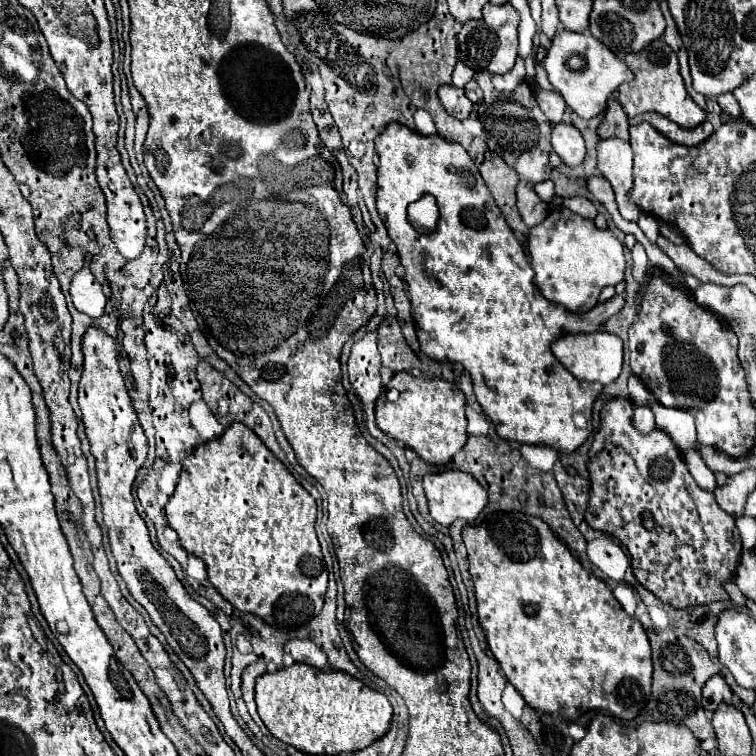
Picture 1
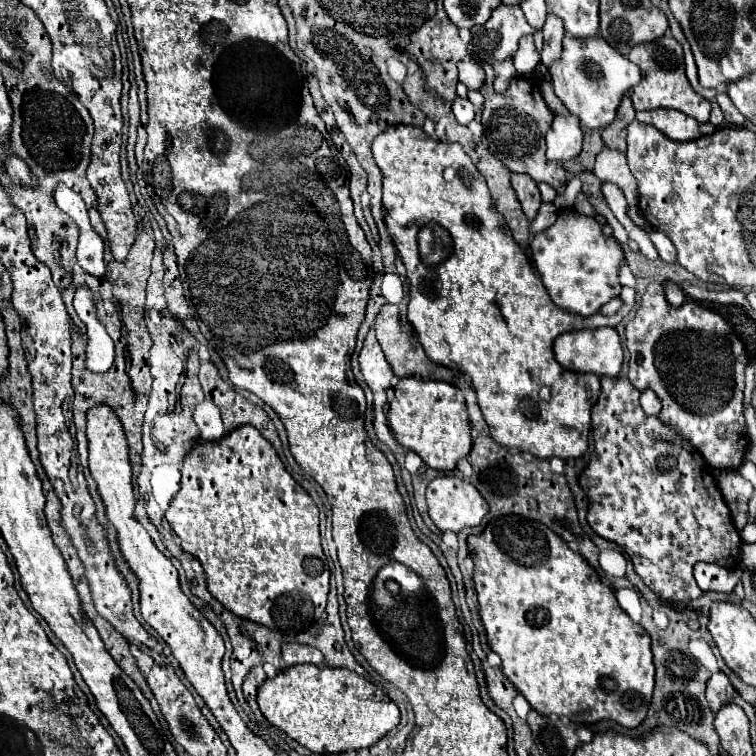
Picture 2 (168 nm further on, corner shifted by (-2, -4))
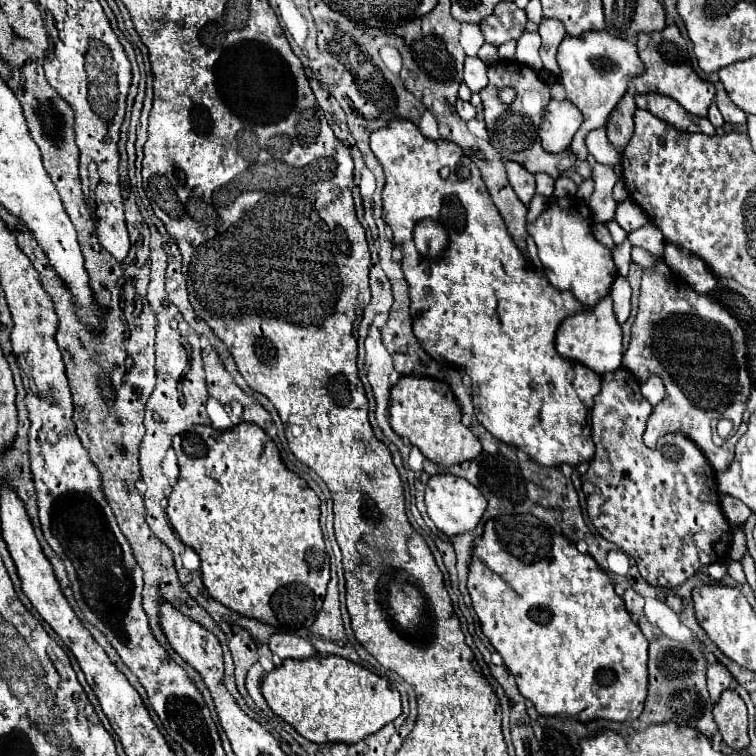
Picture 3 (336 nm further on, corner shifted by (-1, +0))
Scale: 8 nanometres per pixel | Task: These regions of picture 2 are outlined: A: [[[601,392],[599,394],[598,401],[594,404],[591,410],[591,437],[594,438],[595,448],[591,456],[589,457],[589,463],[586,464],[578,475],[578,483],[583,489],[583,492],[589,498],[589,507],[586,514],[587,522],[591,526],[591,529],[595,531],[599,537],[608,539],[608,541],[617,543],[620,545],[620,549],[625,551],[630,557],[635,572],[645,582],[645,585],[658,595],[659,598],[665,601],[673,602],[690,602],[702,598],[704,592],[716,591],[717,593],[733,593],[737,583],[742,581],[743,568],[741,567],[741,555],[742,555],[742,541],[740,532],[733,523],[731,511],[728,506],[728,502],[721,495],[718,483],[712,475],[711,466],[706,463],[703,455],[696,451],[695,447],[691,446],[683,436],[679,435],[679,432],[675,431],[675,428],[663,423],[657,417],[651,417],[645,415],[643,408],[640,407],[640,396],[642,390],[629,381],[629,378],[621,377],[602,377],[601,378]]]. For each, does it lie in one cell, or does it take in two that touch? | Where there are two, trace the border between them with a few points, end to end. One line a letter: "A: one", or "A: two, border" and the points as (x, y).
A: two, border (740, 567), (729, 568), (714, 562), (699, 561), (693, 567), (693, 576), (703, 592)

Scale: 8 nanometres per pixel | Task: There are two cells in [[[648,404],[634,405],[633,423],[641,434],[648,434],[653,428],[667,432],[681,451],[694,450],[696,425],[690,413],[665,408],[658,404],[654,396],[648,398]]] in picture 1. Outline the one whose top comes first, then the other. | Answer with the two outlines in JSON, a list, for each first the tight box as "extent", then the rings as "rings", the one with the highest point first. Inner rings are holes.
[{"extent":[633,396,658,434],"rings":[[[654,396],[648,398],[648,404],[634,405],[633,423],[641,434],[648,434],[656,428],[655,416],[652,411],[652,405],[658,404]]]},{"extent":[652,405,696,451],"rings":[[[652,405],[656,428],[667,432],[681,451],[694,450],[696,440],[696,425],[690,413],[681,410],[665,408],[663,405]]]}]

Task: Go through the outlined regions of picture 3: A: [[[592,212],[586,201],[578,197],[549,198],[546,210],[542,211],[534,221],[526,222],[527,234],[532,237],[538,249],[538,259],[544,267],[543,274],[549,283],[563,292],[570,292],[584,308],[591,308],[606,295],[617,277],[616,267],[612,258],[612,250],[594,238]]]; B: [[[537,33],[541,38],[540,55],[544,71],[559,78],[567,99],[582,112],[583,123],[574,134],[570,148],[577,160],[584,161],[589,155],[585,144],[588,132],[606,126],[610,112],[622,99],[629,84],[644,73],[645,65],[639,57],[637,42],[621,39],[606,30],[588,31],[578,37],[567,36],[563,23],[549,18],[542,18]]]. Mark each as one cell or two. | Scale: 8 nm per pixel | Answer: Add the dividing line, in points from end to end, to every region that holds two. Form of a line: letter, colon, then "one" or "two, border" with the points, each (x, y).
A: one
B: two, border (566, 35), (556, 49), (556, 62), (560, 70), (559, 77)

